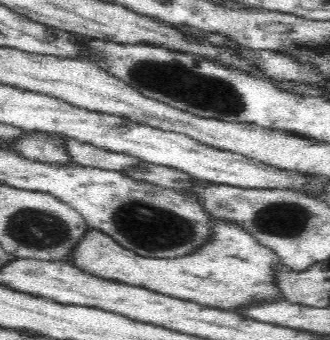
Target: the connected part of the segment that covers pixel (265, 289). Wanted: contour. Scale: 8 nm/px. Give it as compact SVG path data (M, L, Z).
M211 218L211 240L199 250L176 259L142 257L122 248L112 238L90 228L73 249L73 265L83 272L122 284L145 288L184 301L220 310L232 310L240 305L281 297L272 273L280 258L258 244L236 222Z

